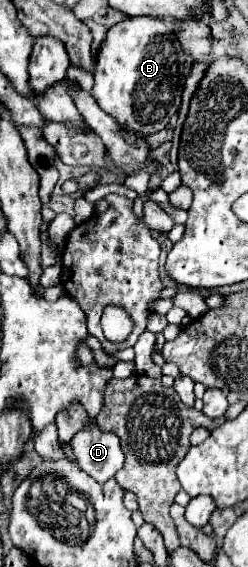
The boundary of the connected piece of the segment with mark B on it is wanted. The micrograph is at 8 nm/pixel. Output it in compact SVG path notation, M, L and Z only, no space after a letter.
M125 16L107 30L97 52L93 96L123 128L141 132L143 136L159 132L179 110L185 84L185 58L179 40L161 18Z

